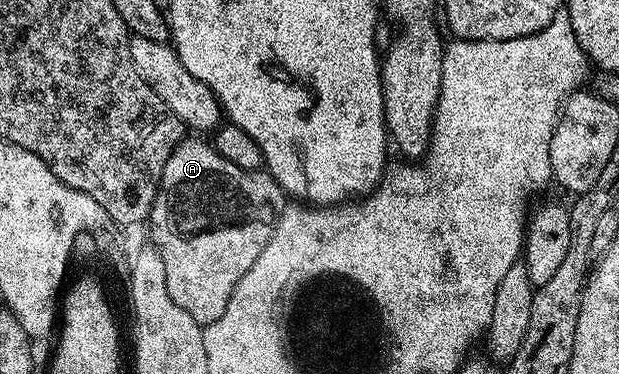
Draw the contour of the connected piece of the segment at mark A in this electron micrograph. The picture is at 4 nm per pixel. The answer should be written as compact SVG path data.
M190 139L180 141L179 146L173 151L173 155L169 155L169 159L165 163L165 171L161 171L159 190L155 196L155 202L151 208L149 218L151 233L155 236L153 238L154 244L158 248L161 259L165 259L165 283L169 287L169 295L173 295L173 303L177 303L177 307L189 311L189 315L193 315L193 319L198 325L206 327L217 319L221 319L221 315L225 311L225 307L229 303L229 299L233 295L233 291L237 287L241 275L245 275L245 271L249 271L249 267L253 267L257 255L261 255L261 251L265 251L265 243L269 243L269 239L275 230L275 222L278 221L279 214L284 205L285 194L279 188L279 184L271 178L270 173L242 169L237 164L230 162L229 159L223 158L221 154L217 153L214 144L207 142L206 145L203 141L190 141Z

